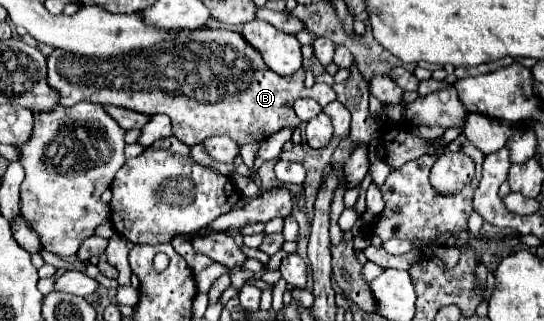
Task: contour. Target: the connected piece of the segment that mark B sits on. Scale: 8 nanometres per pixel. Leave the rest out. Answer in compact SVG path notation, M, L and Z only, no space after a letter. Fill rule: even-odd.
M194 29L180 33L172 43L164 47L154 47L148 51L136 51L132 55L114 55L112 59L96 59L96 57L80 57L68 51L54 49L48 55L48 83L56 91L60 91L60 105L72 107L78 101L90 101L100 105L118 105L144 115L164 113L172 119L172 133L186 145L198 145L206 137L226 135L238 147L248 143L262 143L270 135L278 133L284 127L298 127L300 119L296 117L292 105L300 98L312 98L321 107L336 99L336 93L326 83L316 83L312 89L304 85L304 71L300 69L296 75L280 77L260 57L250 43L238 31L224 29Z

